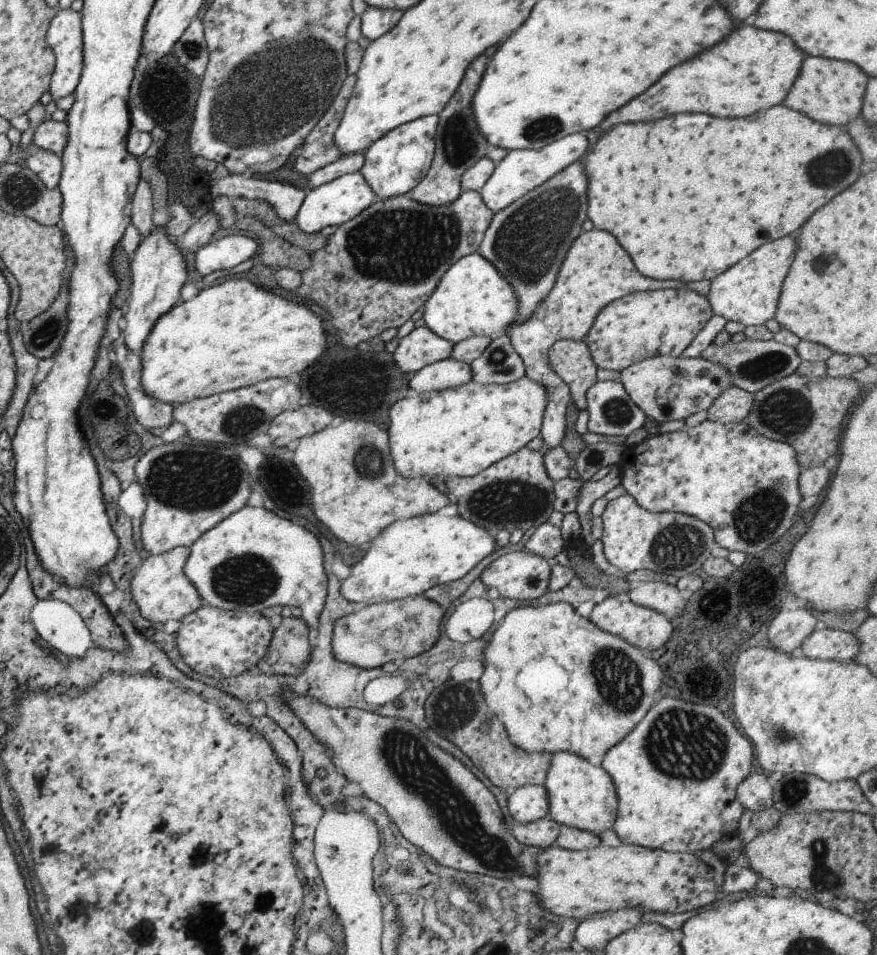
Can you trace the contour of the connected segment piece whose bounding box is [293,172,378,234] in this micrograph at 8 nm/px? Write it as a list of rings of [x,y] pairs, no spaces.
[[[347,173],[309,190],[293,220],[304,233],[318,234],[327,226],[339,226],[351,220],[375,200],[378,200],[376,194],[361,173]]]

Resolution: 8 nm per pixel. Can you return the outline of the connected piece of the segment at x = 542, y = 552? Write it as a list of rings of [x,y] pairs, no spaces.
[[[545,522],[540,524],[521,550],[535,553],[549,563],[555,563],[555,558],[564,550],[563,542],[559,534],[559,528]]]

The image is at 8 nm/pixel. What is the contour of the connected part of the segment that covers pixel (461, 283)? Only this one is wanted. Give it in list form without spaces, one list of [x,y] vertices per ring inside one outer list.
[[[475,253],[452,263],[420,310],[427,329],[446,341],[458,343],[469,337],[494,339],[508,334],[506,329],[518,314],[518,300],[493,264]]]

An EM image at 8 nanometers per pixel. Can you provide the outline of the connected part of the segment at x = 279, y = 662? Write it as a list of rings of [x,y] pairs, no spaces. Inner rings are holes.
[[[299,615],[281,618],[274,626],[268,650],[256,664],[258,670],[266,675],[299,675],[311,656],[307,631]]]

